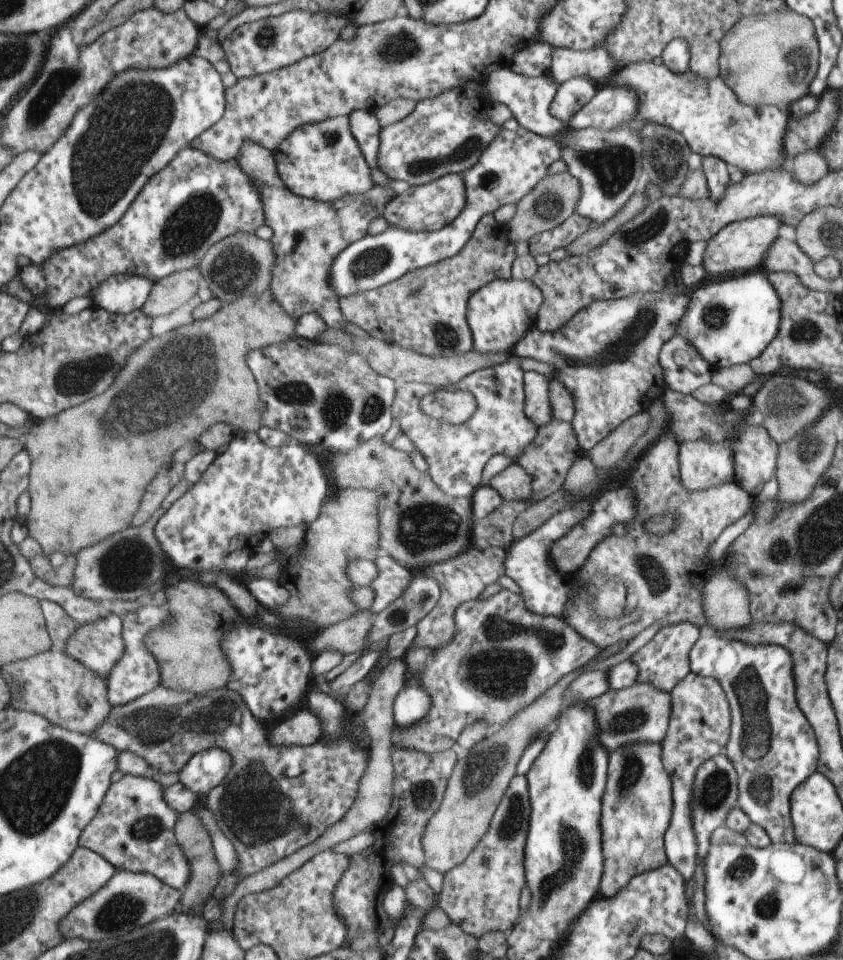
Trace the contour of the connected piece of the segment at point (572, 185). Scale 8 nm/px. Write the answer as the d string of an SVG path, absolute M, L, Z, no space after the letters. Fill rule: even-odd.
M569 171L545 175L521 200L516 202L514 216L505 224L511 241L525 242L540 232L558 227L565 219L577 211L578 199L580 198L581 185Z

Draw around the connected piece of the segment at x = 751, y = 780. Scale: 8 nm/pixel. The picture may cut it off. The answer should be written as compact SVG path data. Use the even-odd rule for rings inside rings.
M704 629L700 630L689 652L689 663L690 673L715 679L726 696L730 710L730 731L723 753L737 773L737 806L747 815L751 824L767 833L771 843L795 843L790 821L790 794L800 782L816 772L818 748L813 729L798 707L791 652L779 645L742 643Z

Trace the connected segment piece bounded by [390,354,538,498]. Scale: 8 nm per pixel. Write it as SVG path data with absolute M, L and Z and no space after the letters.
M510 354L506 363L472 372L458 380L455 387L470 392L476 402L475 412L458 425L436 421L417 408L419 398L427 394L425 383L403 383L395 389L391 416L397 420L401 433L413 443L414 450L424 458L430 479L444 493L470 498L480 486L481 470L491 455L500 453L515 462L518 454L537 435L538 426L525 415L525 372L518 364L520 360Z

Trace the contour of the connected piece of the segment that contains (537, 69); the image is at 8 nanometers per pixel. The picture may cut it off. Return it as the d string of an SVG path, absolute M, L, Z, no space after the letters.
M531 42L514 54L509 68L527 78L546 75L550 67L552 48L547 43Z

